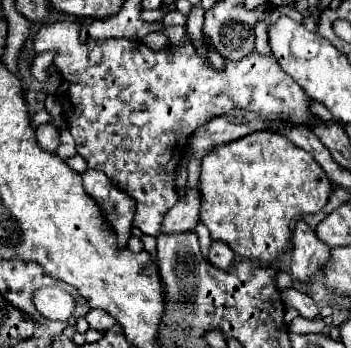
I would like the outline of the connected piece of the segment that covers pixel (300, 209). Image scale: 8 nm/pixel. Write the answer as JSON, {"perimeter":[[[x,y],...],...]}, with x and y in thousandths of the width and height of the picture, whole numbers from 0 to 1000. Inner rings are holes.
{"perimeter":[[[721,379],[692,391],[692,402],[613,420],[573,454],[567,552],[573,638],[595,655],[601,690],[641,695],[692,741],[766,759],[823,713],[829,632],[863,615],[903,615],[943,563],[943,529],[932,529],[932,506],[920,506],[920,489],[897,471],[892,448],[829,414],[818,391],[783,379]]]}

